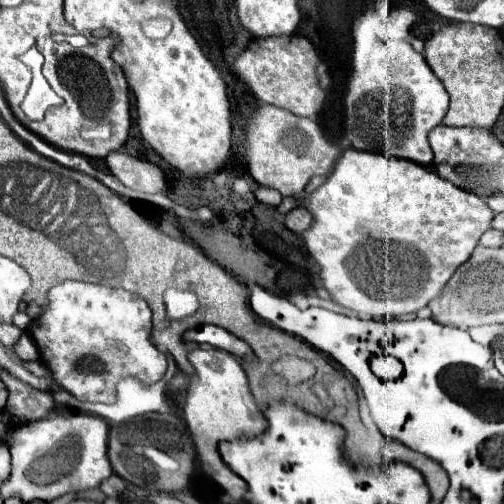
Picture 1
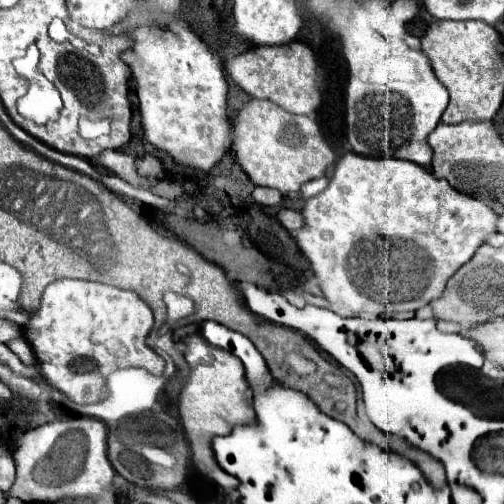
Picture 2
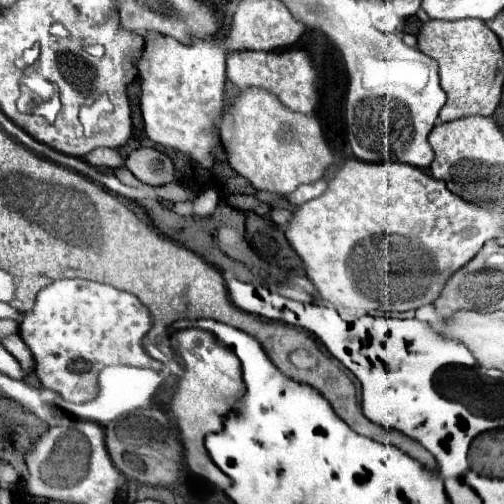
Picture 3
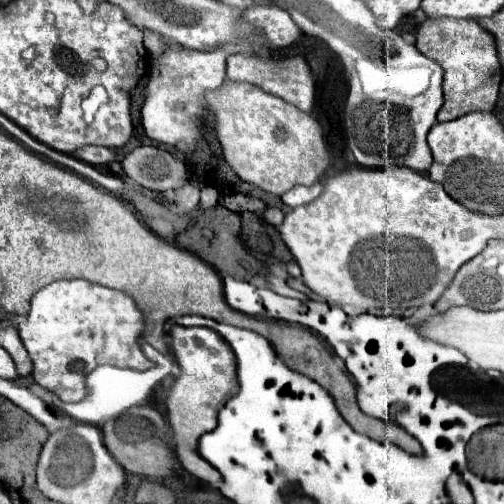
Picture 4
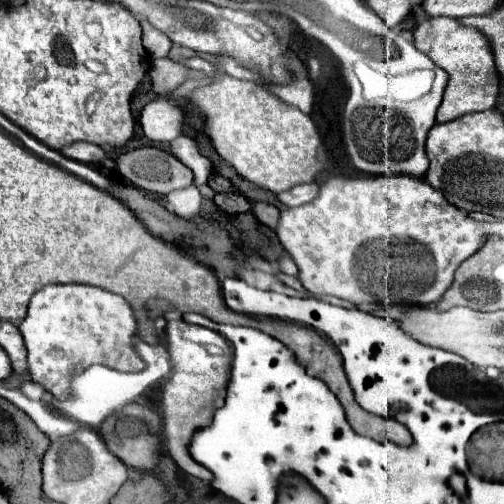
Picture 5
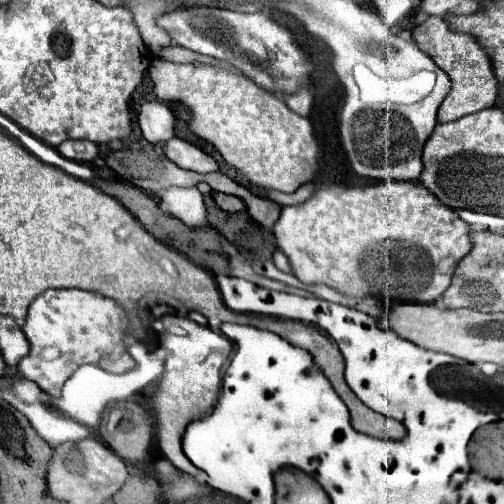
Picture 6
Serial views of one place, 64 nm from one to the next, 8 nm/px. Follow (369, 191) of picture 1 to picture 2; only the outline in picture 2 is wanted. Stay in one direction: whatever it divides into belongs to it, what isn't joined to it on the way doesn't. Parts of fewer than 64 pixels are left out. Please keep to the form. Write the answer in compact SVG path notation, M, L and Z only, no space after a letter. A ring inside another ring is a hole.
M354 152L340 158L340 162L336 164L334 176L328 182L328 188L324 192L320 192L318 196L306 200L306 204L302 208L302 216L304 216L304 226L298 228L292 234L292 238L296 240L300 252L308 258L310 268L324 292L324 298L330 302L332 310L344 318L352 318L352 316L376 318L376 316L384 316L388 312L406 312L406 310L418 310L418 308L426 306L428 302L432 302L434 298L438 298L444 292L448 278L474 256L478 246L482 246L490 234L498 232L498 228L496 228L498 216L490 206L482 204L480 200L460 194L446 180L436 178L432 172L424 170L422 166L416 166L406 160L396 160L396 158L366 158L366 156L358 156Z

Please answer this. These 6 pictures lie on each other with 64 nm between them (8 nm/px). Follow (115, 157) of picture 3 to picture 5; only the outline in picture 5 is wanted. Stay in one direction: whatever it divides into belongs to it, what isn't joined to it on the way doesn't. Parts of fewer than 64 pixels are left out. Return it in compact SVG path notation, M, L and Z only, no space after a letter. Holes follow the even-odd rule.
M74 142L74 144L64 146L60 152L64 156L78 160L78 162L84 162L84 164L96 164L102 158L106 158L106 152L100 146L90 144L90 142Z

